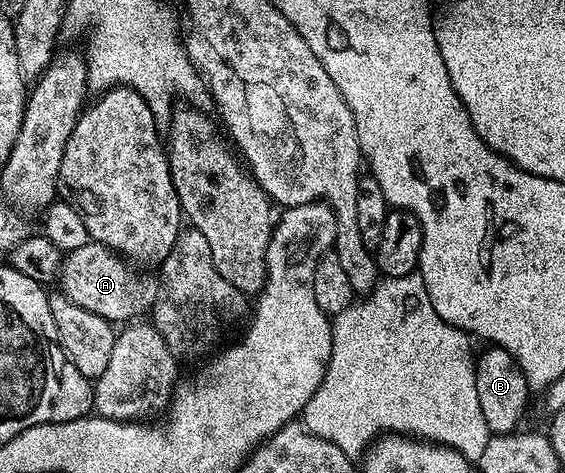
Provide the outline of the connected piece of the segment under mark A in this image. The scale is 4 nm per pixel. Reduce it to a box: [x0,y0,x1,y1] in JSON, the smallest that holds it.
[57,241,161,325]

